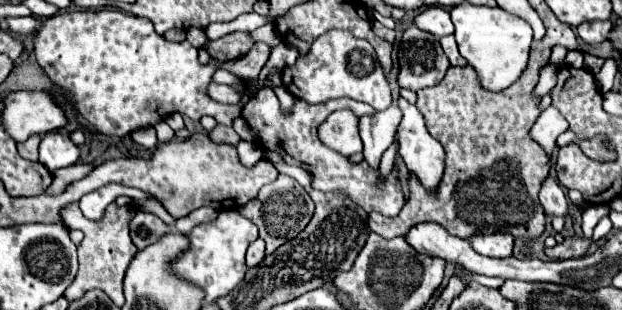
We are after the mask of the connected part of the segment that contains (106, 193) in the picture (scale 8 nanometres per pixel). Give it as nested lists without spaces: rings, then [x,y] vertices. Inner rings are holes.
[[[106,185],[106,187],[102,187],[100,191],[88,193],[88,195],[80,201],[80,207],[82,207],[82,211],[84,211],[84,215],[86,215],[88,219],[92,219],[92,221],[102,221],[106,207],[108,207],[118,195],[130,195],[132,201],[154,199],[152,195],[148,195],[148,193],[144,193],[144,191],[138,191],[138,189],[126,189],[126,187],[120,187],[120,185]]]

